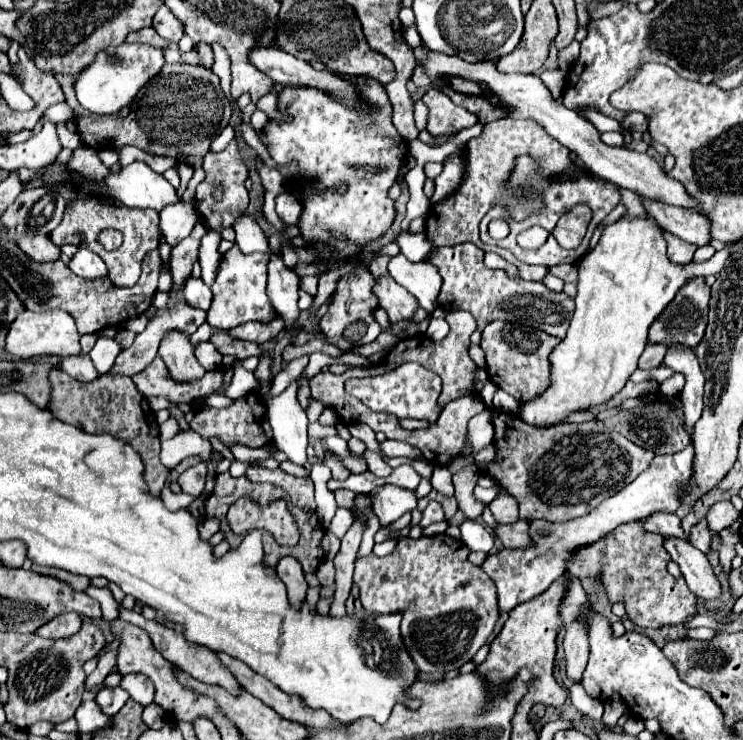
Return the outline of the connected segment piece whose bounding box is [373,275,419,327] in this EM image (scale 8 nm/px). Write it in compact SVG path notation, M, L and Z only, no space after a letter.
M389 275L375 279L373 293L377 295L379 307L383 307L389 315L389 327L397 325L399 321L409 319L415 313L415 309L419 307L415 303L415 297L409 291L405 291L403 287L399 287L395 283L395 279L391 279Z

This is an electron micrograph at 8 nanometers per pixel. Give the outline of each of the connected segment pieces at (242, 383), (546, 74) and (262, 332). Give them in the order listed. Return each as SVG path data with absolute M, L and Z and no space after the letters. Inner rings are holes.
M233 361L233 377L231 377L231 385L225 389L225 397L229 399L239 399L251 391L259 389L259 381L255 379L255 375L247 369L241 367L241 361Z
M553 69L553 71L543 71L543 73L541 73L543 83L551 89L551 93L553 93L555 97L561 97L561 89L563 89L565 77L567 77L567 73L561 71L561 69Z
M275 319L275 323L245 323L243 327L231 329L231 335L235 339L245 339L253 343L267 343L275 339L283 329L283 321Z

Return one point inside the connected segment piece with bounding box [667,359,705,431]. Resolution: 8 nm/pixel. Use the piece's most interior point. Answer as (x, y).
(692, 396)

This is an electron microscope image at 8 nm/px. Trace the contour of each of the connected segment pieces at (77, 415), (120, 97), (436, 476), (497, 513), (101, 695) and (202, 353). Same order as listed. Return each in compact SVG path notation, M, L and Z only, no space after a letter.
M53 369L49 379L53 385L53 397L49 403L51 413L55 413L57 419L77 425L87 433L111 433L129 441L135 451L139 451L145 463L145 481L149 483L151 495L157 497L165 485L169 469L159 461L159 425L155 413L151 411L147 399L137 391L131 377L113 373L101 375L95 383L79 383L77 379L71 379L65 371Z
M121 43L119 47L107 47L97 55L91 65L81 71L79 79L75 81L77 99L91 113L115 115L121 107L131 103L139 87L143 87L151 77L161 71L163 63L163 49L157 49L147 43Z
M437 465L433 471L431 479L432 488L447 497L454 495L454 486L452 483L452 474L447 466Z
M503 491L499 495L499 499L495 499L491 505L489 505L491 513L493 513L493 519L501 525L507 525L507 523L515 523L519 521L519 511L517 511L517 501L507 493Z
M103 687L95 697L101 711L105 715L111 715L111 717L127 703L127 699L129 699L129 693L121 687Z
M203 341L195 347L195 357L197 361L207 369L207 371L215 371L221 369L221 353L215 349L215 345L211 341Z

